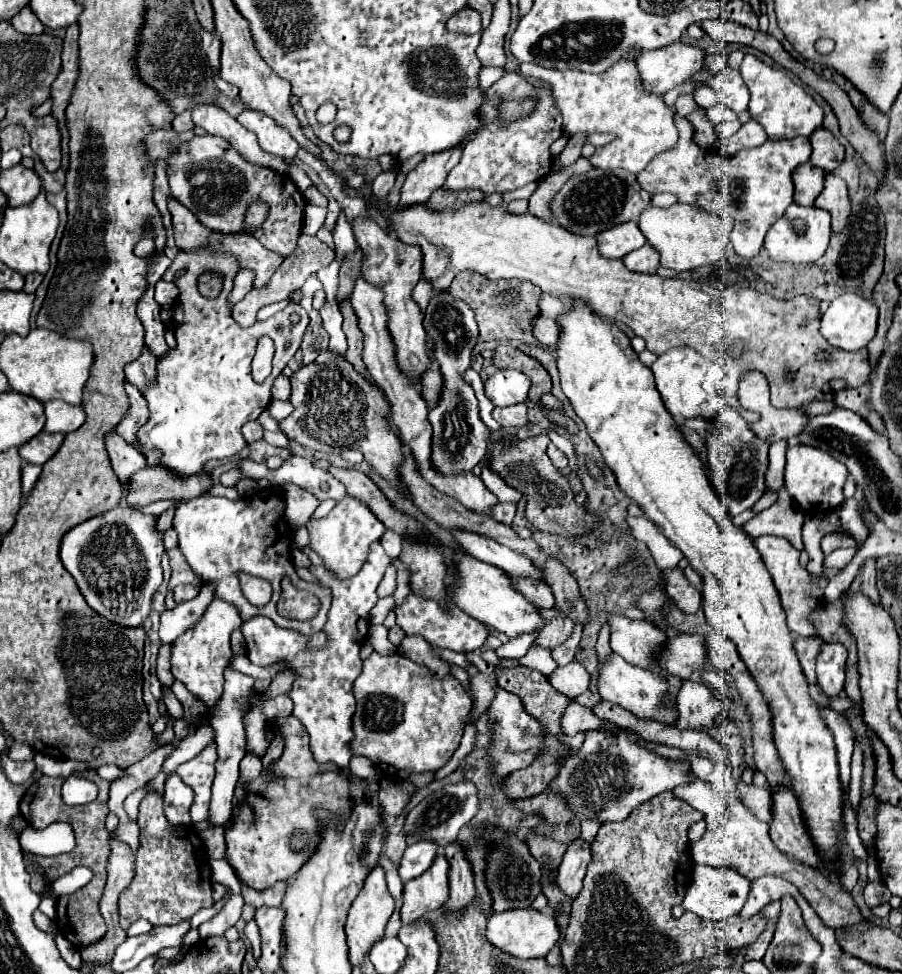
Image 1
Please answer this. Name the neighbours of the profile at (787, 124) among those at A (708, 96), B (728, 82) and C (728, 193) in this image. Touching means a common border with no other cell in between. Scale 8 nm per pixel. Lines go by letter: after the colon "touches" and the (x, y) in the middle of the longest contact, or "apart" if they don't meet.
A: apart
B: touches (747, 87)
C: touches (788, 137)

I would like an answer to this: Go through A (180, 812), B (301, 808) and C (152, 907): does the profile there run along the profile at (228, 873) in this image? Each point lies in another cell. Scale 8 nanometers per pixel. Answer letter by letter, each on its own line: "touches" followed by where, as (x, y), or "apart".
A: apart
B: touches (234, 871)
C: touches (209, 871)

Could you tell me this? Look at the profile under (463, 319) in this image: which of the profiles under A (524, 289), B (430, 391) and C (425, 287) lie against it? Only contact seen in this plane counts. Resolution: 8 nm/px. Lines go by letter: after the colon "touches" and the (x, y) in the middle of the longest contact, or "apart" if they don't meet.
A: touches (470, 308)
B: touches (441, 385)
C: touches (428, 303)

